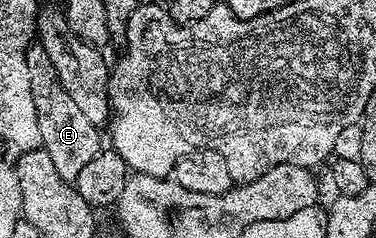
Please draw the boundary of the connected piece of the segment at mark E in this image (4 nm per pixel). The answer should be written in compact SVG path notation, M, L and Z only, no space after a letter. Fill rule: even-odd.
M34 42L28 47L26 66L30 66L30 92L34 94L34 110L38 113L42 147L46 154L50 154L58 174L62 174L64 180L74 182L82 171L82 166L86 166L86 162L90 162L94 154L102 151L101 129L94 122L89 122L78 111L77 104L70 99L70 94L62 90L62 82L58 82L58 74L50 62L50 57L46 55L46 50L42 50L39 42Z

